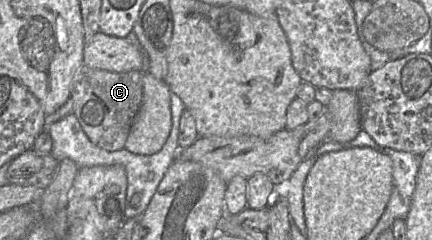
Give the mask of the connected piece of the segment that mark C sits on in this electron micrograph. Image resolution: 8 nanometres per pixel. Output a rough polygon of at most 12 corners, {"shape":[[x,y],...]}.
{"shape":[[82,65],[73,114],[89,140],[121,150],[142,103],[143,72]]}

